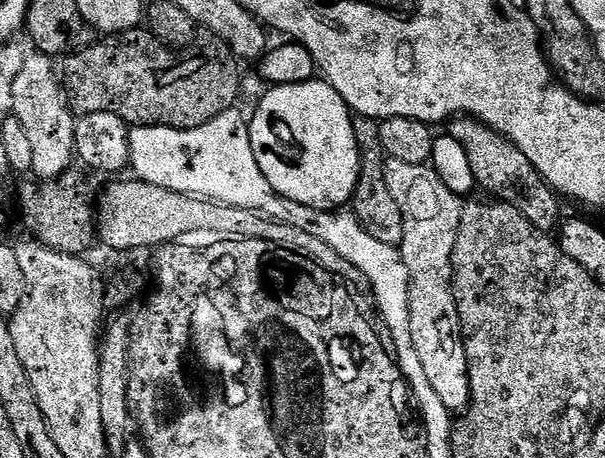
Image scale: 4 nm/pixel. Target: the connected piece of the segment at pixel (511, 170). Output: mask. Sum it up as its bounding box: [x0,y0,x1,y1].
[448,117,559,232]

